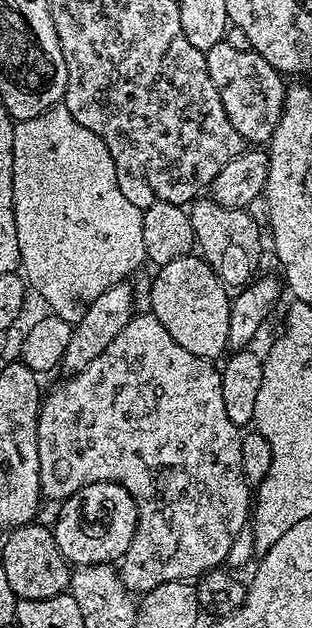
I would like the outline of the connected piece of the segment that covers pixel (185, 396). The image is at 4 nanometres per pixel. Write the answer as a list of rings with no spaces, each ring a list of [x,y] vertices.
[[[144,311],[133,316],[126,323],[113,342],[84,370],[68,377],[65,385],[57,389],[47,390],[40,406],[40,418],[36,420],[38,431],[38,471],[40,472],[40,492],[45,498],[53,497],[56,503],[63,502],[71,493],[76,493],[82,487],[99,481],[117,481],[124,485],[126,491],[134,499],[138,507],[138,523],[134,531],[134,539],[119,562],[120,578],[133,595],[143,595],[158,587],[159,584],[171,581],[191,582],[201,574],[211,569],[219,569],[227,562],[230,547],[238,536],[238,531],[250,521],[250,510],[254,505],[254,497],[248,493],[248,477],[244,474],[244,441],[240,438],[241,426],[230,423],[230,415],[226,415],[226,403],[222,403],[222,379],[220,369],[209,358],[190,355],[186,347],[178,347],[174,339],[170,339],[170,331],[158,323],[151,312]]]

